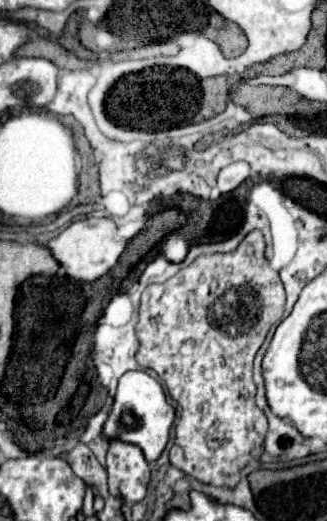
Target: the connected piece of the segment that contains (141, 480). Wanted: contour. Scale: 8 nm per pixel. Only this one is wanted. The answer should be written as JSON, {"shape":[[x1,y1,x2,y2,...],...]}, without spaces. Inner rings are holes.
{"shape":[[111,442,107,452,109,492,127,504,141,502,149,484,149,464,135,444]]}

